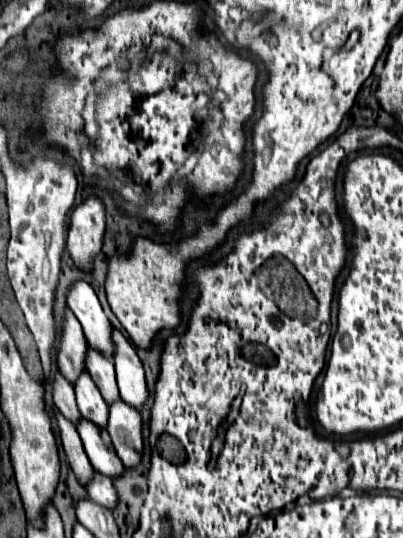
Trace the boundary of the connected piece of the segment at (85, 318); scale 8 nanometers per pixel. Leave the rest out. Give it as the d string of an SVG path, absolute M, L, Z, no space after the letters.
M85 281L73 283L73 287L67 291L67 305L79 319L83 333L89 341L89 347L105 357L113 357L115 355L115 345L111 341L113 325L103 313L93 287Z

